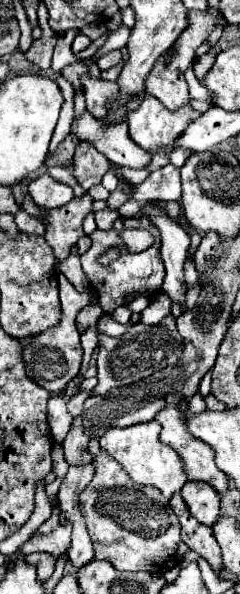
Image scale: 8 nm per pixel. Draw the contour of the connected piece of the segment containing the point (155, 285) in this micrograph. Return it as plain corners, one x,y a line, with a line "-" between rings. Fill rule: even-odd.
129,217
129,219
119,219
111,231
95,231
91,233
91,247
85,255
81,255
81,265
83,265
83,271
85,275
89,277
93,289
97,293
109,293
117,299
125,299
125,297
137,297
137,295
155,295
157,291
161,291
161,283
163,283
163,261
161,261
161,255
159,255
159,231
155,231
155,227
151,227
151,223
147,223
147,217
141,217
141,219
135,219
135,217
-
125,227
141,227
141,229
153,229
153,245
147,249
147,251
141,251
141,253
129,253
127,247
123,245
121,241
121,231
-
107,247
119,247
121,249
121,257
117,261
113,261
111,265
99,265
97,263
97,257
107,249

